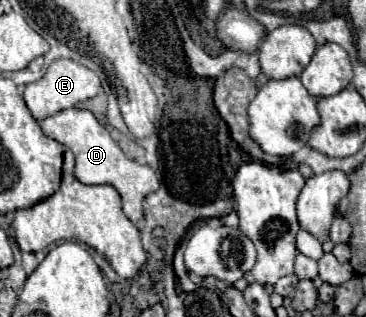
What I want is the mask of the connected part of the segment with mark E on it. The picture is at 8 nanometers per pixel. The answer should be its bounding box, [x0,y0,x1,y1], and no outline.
[24,60,100,122]

